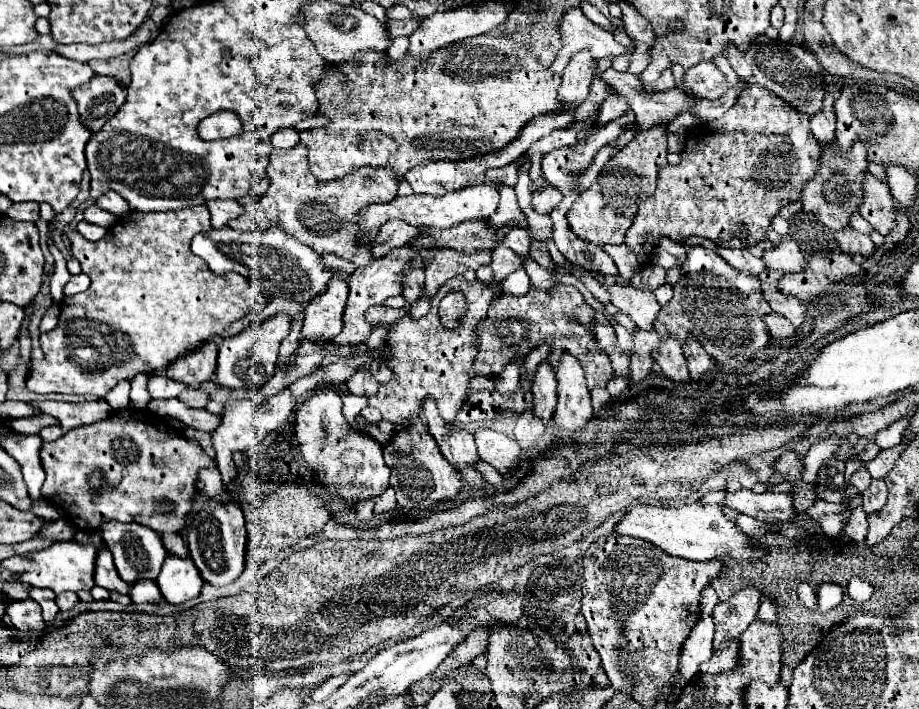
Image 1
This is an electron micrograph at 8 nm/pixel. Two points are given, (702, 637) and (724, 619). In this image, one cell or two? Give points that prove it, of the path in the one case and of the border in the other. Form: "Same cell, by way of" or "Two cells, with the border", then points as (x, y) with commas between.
Two cells, with the border (699, 673), (699, 667), (701, 663), (708, 661), (711, 658), (713, 652), (713, 637), (715, 632), (715, 624), (711, 616)

